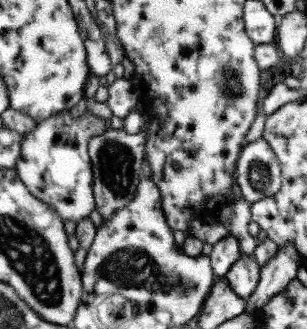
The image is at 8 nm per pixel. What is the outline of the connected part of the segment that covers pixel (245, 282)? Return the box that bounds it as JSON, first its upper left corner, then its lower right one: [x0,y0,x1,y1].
[223,254,262,300]

